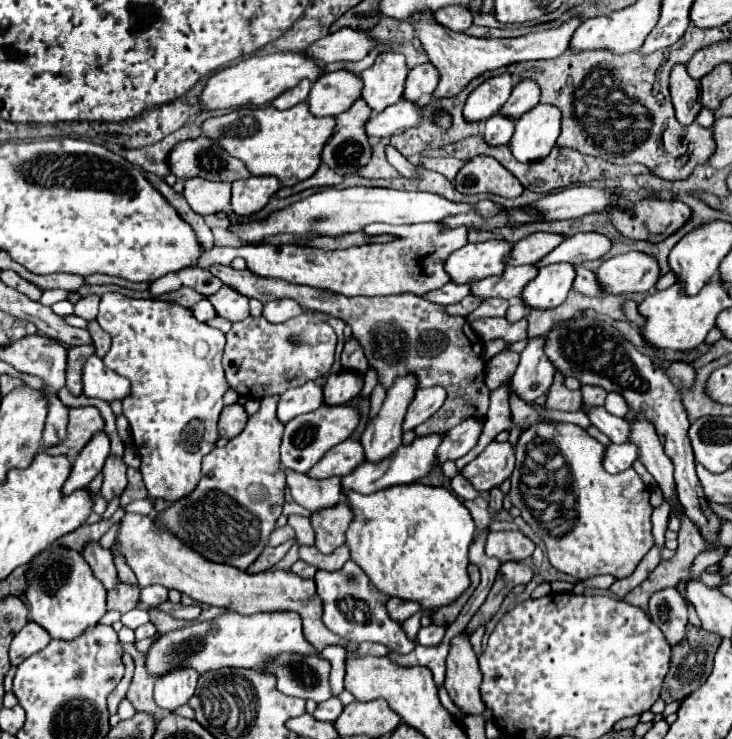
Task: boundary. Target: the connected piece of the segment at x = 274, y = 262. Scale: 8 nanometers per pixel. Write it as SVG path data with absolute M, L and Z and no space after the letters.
M372 224L364 230L368 236L392 234L396 240L388 244L362 244L346 250L324 252L318 248L300 248L294 244L260 244L260 246L213 246L199 258L196 268L209 268L212 264L229 266L234 258L244 258L252 274L260 278L280 278L292 284L304 284L318 290L328 290L346 296L386 296L412 292L422 296L438 286L450 282L444 272L444 260L468 242L467 228L446 230L440 224L412 224L412 226L386 226Z

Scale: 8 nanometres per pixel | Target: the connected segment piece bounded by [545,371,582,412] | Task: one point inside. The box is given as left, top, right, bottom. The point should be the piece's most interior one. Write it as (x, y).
(559, 397)

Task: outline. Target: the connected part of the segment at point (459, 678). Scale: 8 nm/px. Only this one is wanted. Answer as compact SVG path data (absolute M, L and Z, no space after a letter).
M458 634L452 642L448 664L446 664L446 690L452 702L470 716L484 714L486 706L478 696L478 686L482 682L482 672L478 670L478 658L470 646L468 636Z

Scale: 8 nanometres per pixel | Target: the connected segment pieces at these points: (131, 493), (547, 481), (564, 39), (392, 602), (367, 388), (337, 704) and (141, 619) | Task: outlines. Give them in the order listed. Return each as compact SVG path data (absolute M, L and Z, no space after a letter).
M128 468L128 486L122 492L122 506L124 504L130 504L136 498L146 498L146 496L148 494L146 494L146 488L144 488L144 482L142 482L140 472L134 470L134 468Z
M542 422L542 424L534 424L532 428L524 430L520 434L520 440L518 440L518 446L516 446L516 468L512 472L512 488L510 488L510 496L512 496L512 504L520 508L522 512L522 518L524 522L544 540L546 544L546 552L548 552L548 558L550 558L550 564L564 572L564 574L570 574L570 576L576 576L580 580L588 580L592 576L600 576L600 574L612 574L616 580L620 578L626 578L630 576L636 566L640 564L640 560L648 554L648 550L654 546L654 536L652 536L652 522L650 522L650 516L652 516L652 506L648 502L650 498L650 492L648 488L644 486L642 478L632 470L628 468L626 472L620 472L616 476L608 474L602 470L602 454L604 454L604 446L592 438L584 428L576 426L576 424L550 424L550 422Z
M430 18L430 22L412 22L412 24L418 30L418 38L422 42L422 48L428 54L430 64L440 74L438 88L430 96L430 100L438 100L438 98L450 98L450 96L460 94L474 78L482 76L484 72L492 72L492 70L498 70L498 68L504 68L510 64L518 64L518 62L536 62L536 60L546 60L546 58L558 58L560 54L564 54L568 50L570 38L572 38L574 30L580 26L580 20L572 18L566 24L562 24L560 28L534 32L534 34L520 36L520 38L500 38L500 40L474 38L468 34L454 34L452 30L442 30L442 26L434 26L434 18Z
M390 598L386 602L386 608L388 608L388 616L394 622L404 622L418 612L418 606L414 606L414 602L402 602L400 598Z
M368 368L366 376L364 376L364 388L362 388L362 392L360 392L360 398L370 398L372 390L376 388L376 384L378 384L378 378L376 378L374 370L370 370L370 368Z
M332 696L330 700L326 700L326 702L318 704L318 708L316 708L314 716L316 716L318 720L328 720L328 722L334 722L334 720L340 716L342 708L344 708L344 706L342 706L342 702L340 702L336 696Z
M134 608L132 612L126 612L120 620L122 620L122 624L124 624L124 626L128 626L128 628L136 630L138 626L146 624L150 618L148 618L148 612L146 612L146 610L142 610L142 608Z

